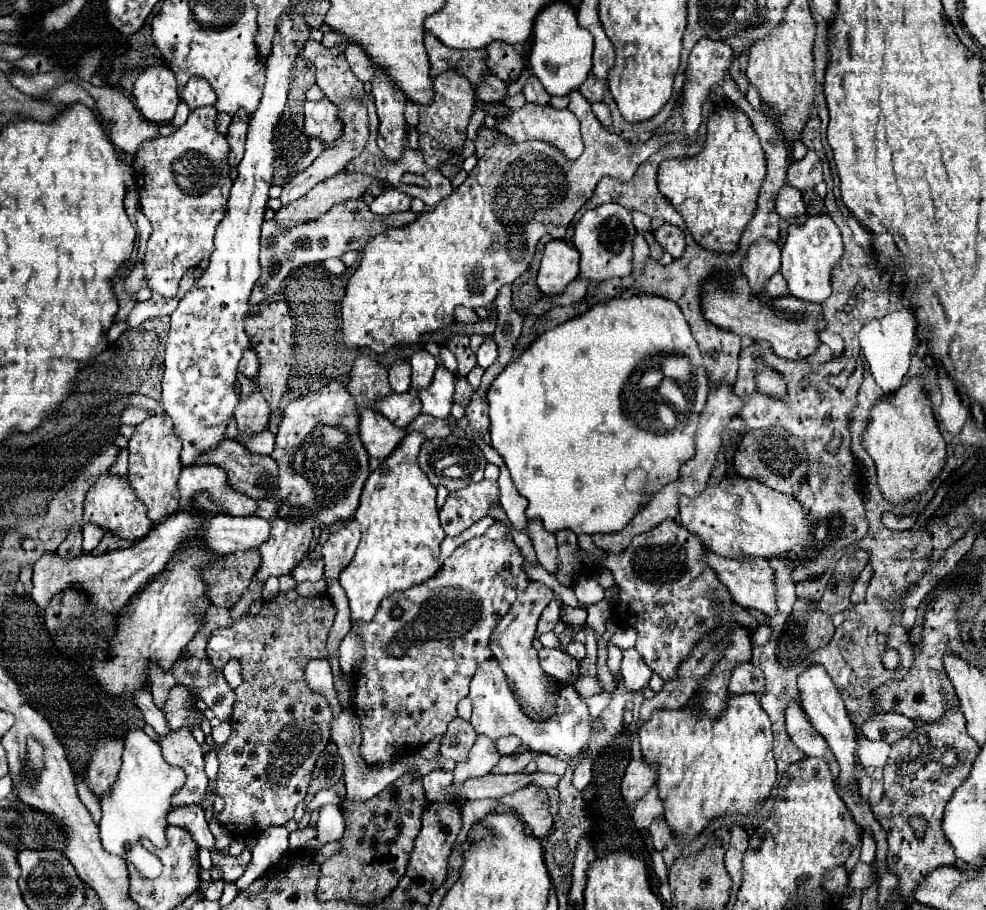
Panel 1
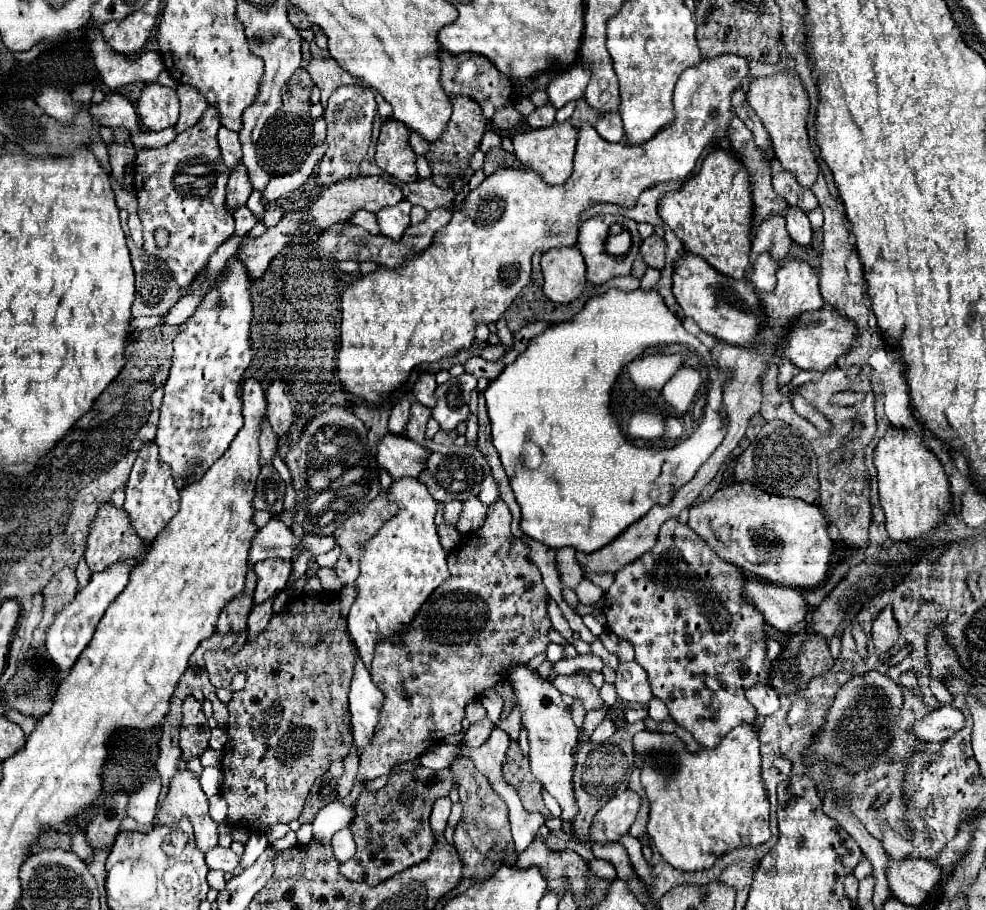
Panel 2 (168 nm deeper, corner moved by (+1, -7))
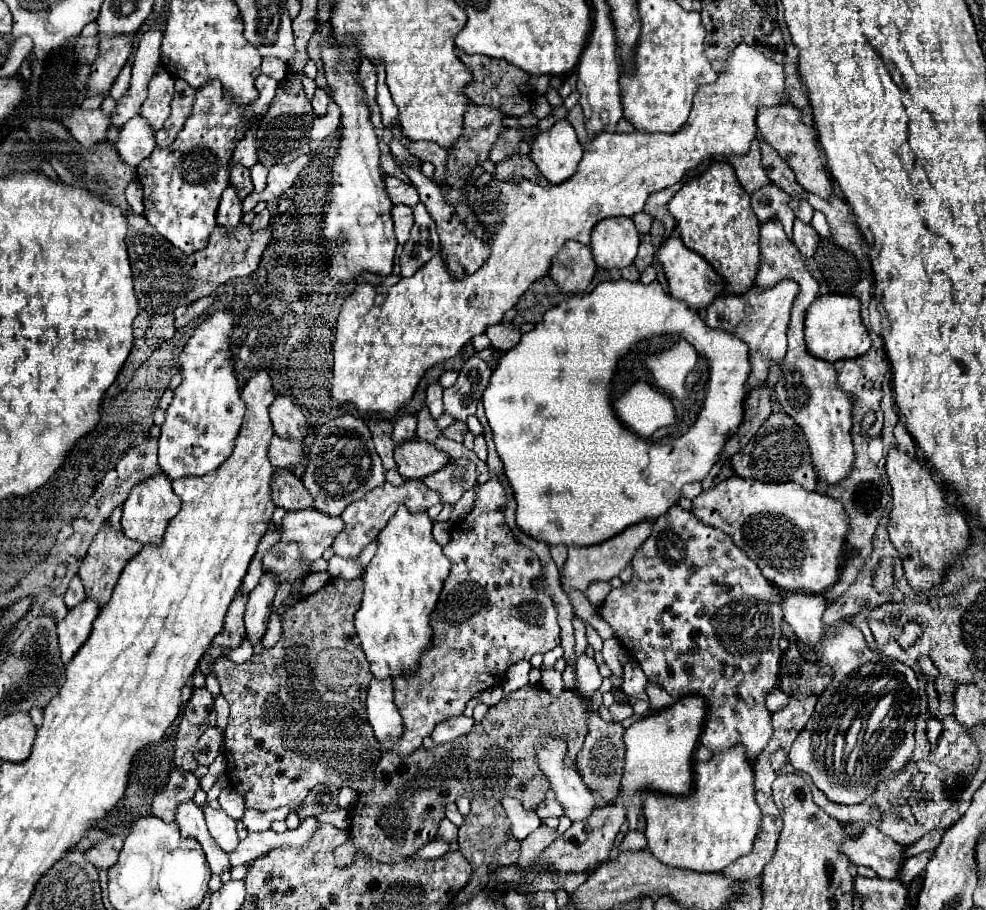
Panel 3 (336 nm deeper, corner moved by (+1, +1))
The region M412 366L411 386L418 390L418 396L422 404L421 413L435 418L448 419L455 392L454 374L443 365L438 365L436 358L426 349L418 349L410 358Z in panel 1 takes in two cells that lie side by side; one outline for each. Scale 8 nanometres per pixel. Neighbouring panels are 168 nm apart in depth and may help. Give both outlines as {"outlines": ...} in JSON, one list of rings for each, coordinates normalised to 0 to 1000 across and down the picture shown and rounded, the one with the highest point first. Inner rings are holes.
{"outlines":[[[[424,384],[416,393],[418,402],[417,424],[420,429],[430,427],[435,424],[440,415],[444,398],[432,384]]],[[[444,401],[437,422],[424,430],[428,444],[427,454],[441,459],[454,460],[460,431],[460,411],[455,409],[451,402]]]]}

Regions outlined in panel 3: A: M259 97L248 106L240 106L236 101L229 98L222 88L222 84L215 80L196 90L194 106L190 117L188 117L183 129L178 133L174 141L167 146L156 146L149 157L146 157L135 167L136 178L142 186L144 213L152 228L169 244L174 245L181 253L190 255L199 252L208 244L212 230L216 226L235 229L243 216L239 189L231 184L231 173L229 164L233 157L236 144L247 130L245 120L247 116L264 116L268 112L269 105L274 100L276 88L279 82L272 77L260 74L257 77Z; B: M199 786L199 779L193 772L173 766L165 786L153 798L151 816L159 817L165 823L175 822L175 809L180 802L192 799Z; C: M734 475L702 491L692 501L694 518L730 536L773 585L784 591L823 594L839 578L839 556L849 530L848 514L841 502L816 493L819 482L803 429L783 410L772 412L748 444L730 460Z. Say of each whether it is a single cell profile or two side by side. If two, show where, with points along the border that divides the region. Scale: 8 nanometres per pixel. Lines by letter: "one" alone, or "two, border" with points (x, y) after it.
A: two, border (230, 183), (219, 198), (216, 212), (217, 225)
B: one
C: two, border (735, 474), (753, 478), (760, 482), (794, 481), (805, 490), (813, 492)

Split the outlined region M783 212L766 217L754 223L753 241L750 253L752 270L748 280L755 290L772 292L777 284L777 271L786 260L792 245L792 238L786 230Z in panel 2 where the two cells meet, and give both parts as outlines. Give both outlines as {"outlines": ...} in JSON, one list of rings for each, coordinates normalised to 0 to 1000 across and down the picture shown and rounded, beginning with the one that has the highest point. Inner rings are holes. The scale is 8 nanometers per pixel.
{"outlines":[[[[794,233],[777,238],[765,245],[761,288],[765,290],[770,280],[779,278],[790,289],[797,286],[803,269],[803,262],[797,253],[797,240]]],[[[779,278],[770,280],[767,288],[763,290],[763,297],[759,302],[759,308],[766,319],[783,321],[788,312],[788,298],[791,289]]]]}

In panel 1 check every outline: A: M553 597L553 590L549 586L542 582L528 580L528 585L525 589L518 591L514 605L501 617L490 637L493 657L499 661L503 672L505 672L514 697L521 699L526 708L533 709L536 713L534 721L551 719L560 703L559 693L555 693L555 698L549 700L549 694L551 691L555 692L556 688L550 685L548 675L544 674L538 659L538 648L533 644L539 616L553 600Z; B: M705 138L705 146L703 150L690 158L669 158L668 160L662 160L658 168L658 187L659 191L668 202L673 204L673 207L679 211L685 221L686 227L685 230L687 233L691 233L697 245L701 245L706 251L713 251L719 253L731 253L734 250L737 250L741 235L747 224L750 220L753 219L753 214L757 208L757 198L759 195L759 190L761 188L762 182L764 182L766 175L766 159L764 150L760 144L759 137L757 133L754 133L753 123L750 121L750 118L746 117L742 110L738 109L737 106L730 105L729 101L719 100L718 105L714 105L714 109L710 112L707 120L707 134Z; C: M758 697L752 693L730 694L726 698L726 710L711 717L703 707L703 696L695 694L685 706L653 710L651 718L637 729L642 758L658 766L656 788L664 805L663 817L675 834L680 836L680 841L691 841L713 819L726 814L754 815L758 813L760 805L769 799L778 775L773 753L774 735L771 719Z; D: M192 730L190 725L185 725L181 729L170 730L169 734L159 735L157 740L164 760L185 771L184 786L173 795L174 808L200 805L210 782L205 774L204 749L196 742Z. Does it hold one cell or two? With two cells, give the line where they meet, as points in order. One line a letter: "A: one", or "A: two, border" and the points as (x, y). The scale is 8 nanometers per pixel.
A: one
B: one
C: one
D: one

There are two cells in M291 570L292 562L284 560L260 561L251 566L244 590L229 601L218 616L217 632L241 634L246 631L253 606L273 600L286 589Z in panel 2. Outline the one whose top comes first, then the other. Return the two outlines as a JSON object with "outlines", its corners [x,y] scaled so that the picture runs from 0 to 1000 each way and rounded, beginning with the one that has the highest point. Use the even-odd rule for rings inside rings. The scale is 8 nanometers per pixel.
{"outlines":[[[[271,615],[259,619],[255,626],[260,630],[261,643],[258,648],[257,666],[277,659],[287,647],[291,646],[296,618],[288,615]]],[[[258,627],[249,631],[247,648],[239,657],[232,660],[221,677],[220,695],[223,697],[244,697],[251,692],[251,684],[257,668],[258,648],[261,634]]]]}

